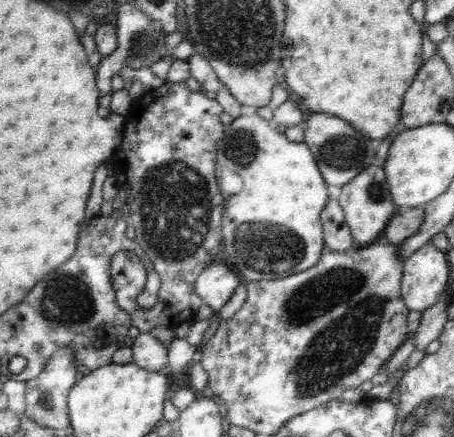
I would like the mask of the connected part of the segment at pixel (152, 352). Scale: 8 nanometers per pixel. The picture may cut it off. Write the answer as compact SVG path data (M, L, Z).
M151 332L141 333L136 338L132 349L135 364L155 372L170 368L170 349Z

